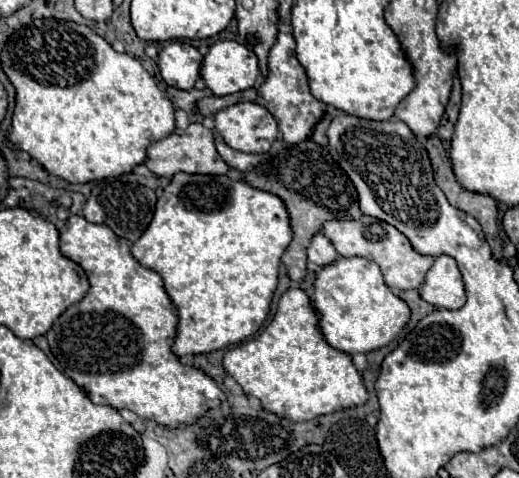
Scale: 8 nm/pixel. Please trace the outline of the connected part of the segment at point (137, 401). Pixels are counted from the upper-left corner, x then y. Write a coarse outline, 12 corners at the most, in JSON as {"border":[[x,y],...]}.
{"border":[[68,219],[90,279],[46,333],[94,403],[166,427],[226,393],[172,351],[162,277]]}

